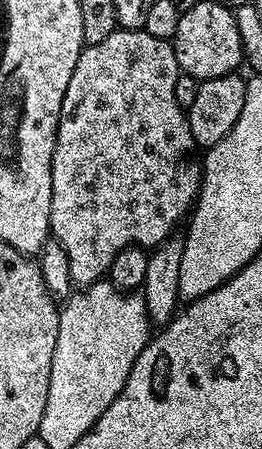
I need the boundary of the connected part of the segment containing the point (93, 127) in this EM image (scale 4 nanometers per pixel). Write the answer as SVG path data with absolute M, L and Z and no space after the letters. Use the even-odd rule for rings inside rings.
M117 28L106 40L99 44L85 46L78 64L74 68L74 76L70 76L70 85L66 87L66 96L62 100L62 112L56 129L56 143L52 157L52 203L50 204L51 237L65 249L69 261L70 276L77 287L83 288L101 281L109 273L111 264L118 252L127 246L155 248L167 242L177 232L176 225L183 223L195 207L200 197L200 179L202 177L202 158L194 136L190 132L187 113L174 97L174 84L178 84L181 73L178 60L174 56L171 41L158 36L150 36L145 30L122 30Z

